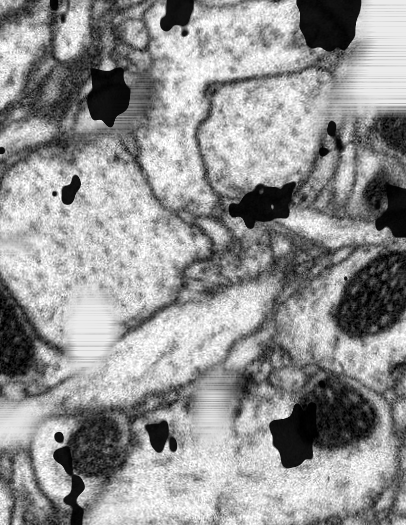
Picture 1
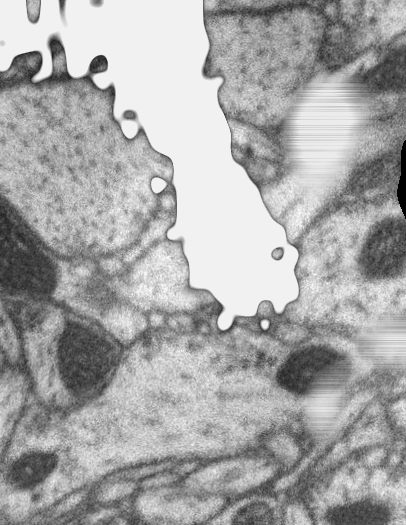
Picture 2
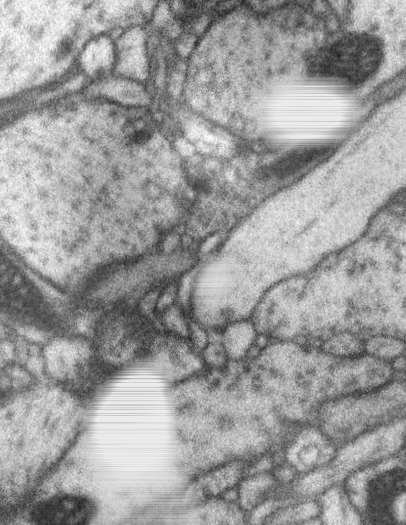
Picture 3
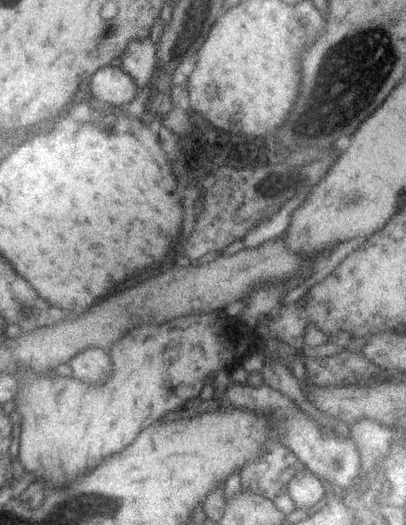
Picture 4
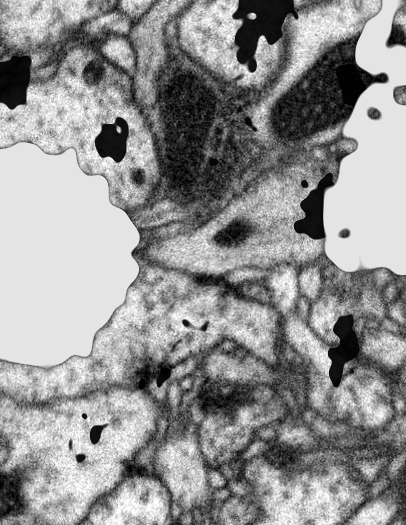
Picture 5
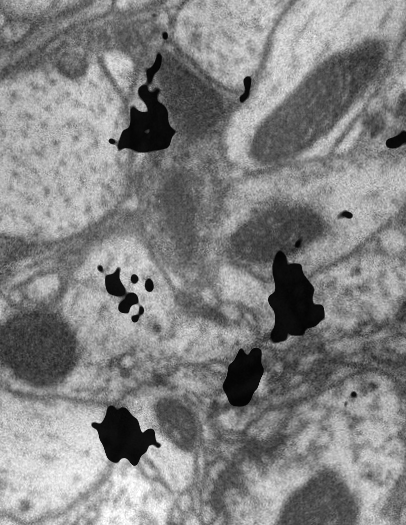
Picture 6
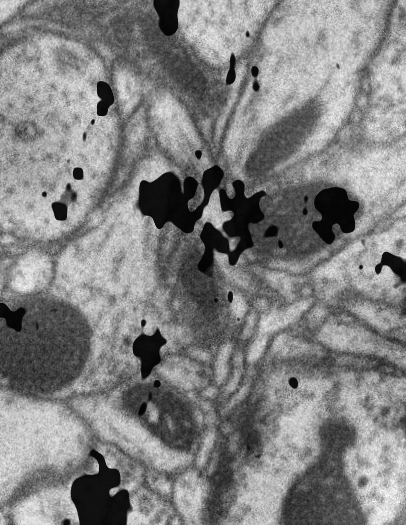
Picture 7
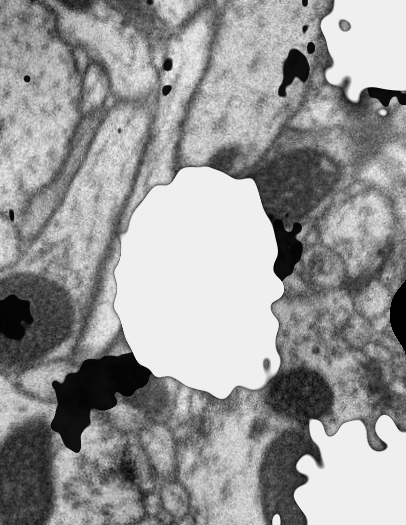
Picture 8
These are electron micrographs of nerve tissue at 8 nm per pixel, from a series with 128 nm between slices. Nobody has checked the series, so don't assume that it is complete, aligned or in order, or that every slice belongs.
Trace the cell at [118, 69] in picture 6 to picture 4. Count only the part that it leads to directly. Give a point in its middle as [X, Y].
[114, 86]

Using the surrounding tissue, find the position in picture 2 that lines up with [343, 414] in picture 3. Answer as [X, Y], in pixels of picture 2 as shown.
[300, 402]

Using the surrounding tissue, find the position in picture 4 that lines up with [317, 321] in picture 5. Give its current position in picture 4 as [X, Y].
[345, 339]

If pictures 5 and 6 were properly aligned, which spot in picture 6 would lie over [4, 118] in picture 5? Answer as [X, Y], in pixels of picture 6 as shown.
[3, 121]

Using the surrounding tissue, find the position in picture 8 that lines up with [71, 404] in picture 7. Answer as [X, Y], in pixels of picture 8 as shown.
[44, 377]

